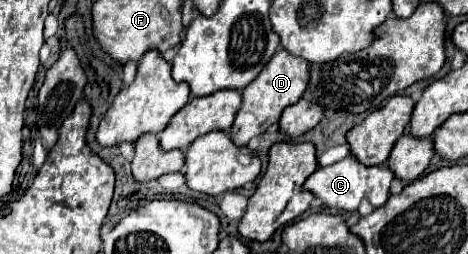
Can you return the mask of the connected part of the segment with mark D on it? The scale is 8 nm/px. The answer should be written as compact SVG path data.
M285 49L277 51L277 55L271 57L267 67L263 67L263 71L259 73L259 79L255 79L255 83L251 83L251 87L245 87L241 91L243 103L241 103L241 107L235 115L235 123L229 131L231 141L237 147L245 147L253 137L265 133L265 129L269 125L279 121L285 107L289 107L301 99L303 91L307 89L307 83L309 83L309 63L305 59L295 59L295 55L291 55Z

